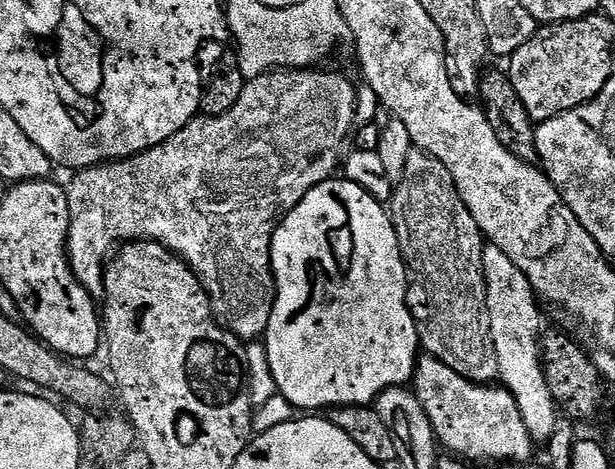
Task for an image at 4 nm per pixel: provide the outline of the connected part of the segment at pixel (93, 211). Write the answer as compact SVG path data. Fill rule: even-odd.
M280 70L275 74L265 74L259 80L249 80L244 85L242 94L236 103L226 112L209 115L209 120L197 118L187 124L178 134L174 134L166 142L148 148L136 156L129 156L126 160L113 160L107 164L97 164L94 168L81 168L75 173L72 181L67 181L68 205L70 206L70 226L68 227L68 260L72 263L72 273L80 279L82 286L93 294L105 291L104 273L110 257L117 251L119 242L155 242L164 245L170 252L183 258L190 265L193 272L200 277L212 301L212 311L219 323L227 331L240 337L241 341L251 342L263 337L270 326L270 314L274 310L276 301L276 276L272 273L272 236L276 226L288 213L306 198L306 194L314 186L333 175L332 172L341 167L342 153L346 144L296 144L300 140L300 132L308 128L316 140L347 141L356 118L356 92L352 84L340 72L316 72L320 70Z

